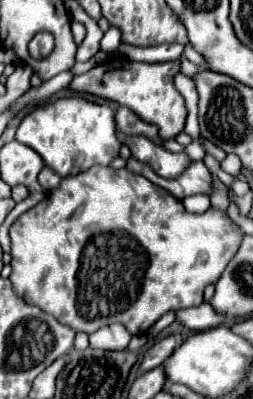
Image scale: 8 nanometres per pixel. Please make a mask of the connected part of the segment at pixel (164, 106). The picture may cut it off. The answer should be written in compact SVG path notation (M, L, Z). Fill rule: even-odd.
M109 57L107 63L101 63L83 75L77 75L71 81L69 89L77 93L97 95L97 97L115 101L123 107L131 107L137 113L137 117L157 125L159 137L167 141L183 131L185 117L187 117L185 99L173 85L173 75L177 71L179 71L179 61L139 63L139 61L127 61L125 57Z

